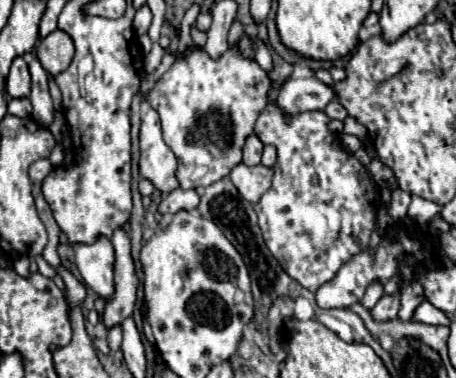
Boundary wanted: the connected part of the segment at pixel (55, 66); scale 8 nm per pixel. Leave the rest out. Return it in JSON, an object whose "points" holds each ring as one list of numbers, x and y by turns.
{"points":[[54,30,46,38,40,38,36,46,36,58,44,70,56,76,60,70,66,70,74,58,74,42,64,30]]}

